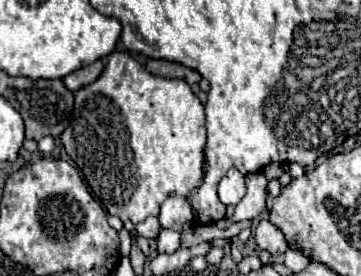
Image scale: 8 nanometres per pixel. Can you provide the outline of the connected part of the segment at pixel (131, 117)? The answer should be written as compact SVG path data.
M114 50L106 58L106 68L98 80L80 88L74 102L74 114L70 126L62 132L60 140L66 154L82 170L96 198L104 204L108 214L120 220L138 224L150 214L158 214L160 204L170 194L188 196L202 180L204 162L202 150L206 144L204 106L190 90L186 80L164 78L150 74L128 50Z

